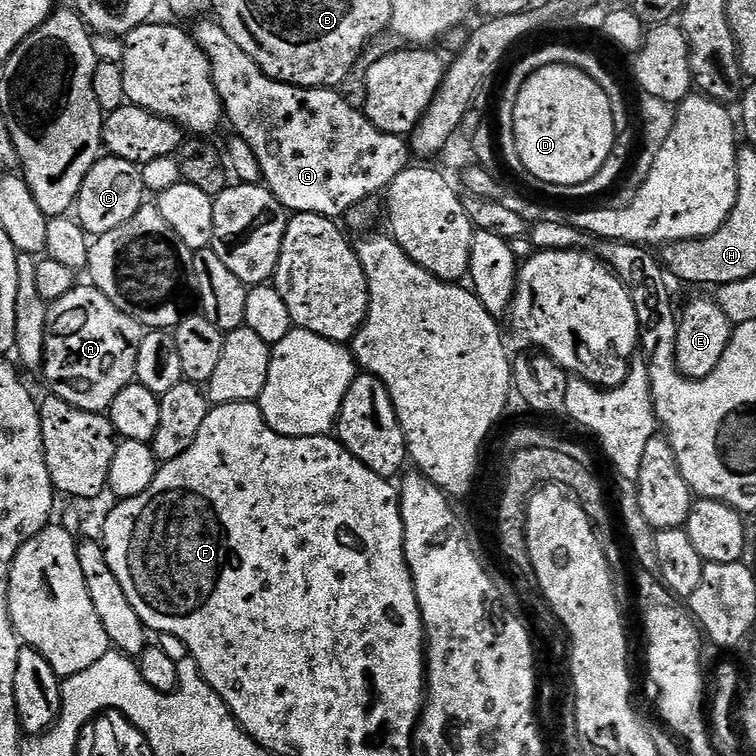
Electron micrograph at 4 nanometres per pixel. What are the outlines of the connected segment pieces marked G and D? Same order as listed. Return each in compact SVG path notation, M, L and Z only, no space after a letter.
M204 18L197 24L200 25L194 31L194 39L210 62L212 81L220 95L227 123L232 123L232 132L249 144L261 167L263 183L289 213L344 218L356 203L371 196L379 197L394 178L409 167L409 141L378 130L378 126L374 126L361 109L340 96L337 89L295 88L292 84L278 82L266 75L215 19Z
M559 64L546 66L526 78L526 86L514 102L514 134L522 166L526 166L533 181L557 184L567 190L602 170L612 153L617 131L606 90L582 70Z

